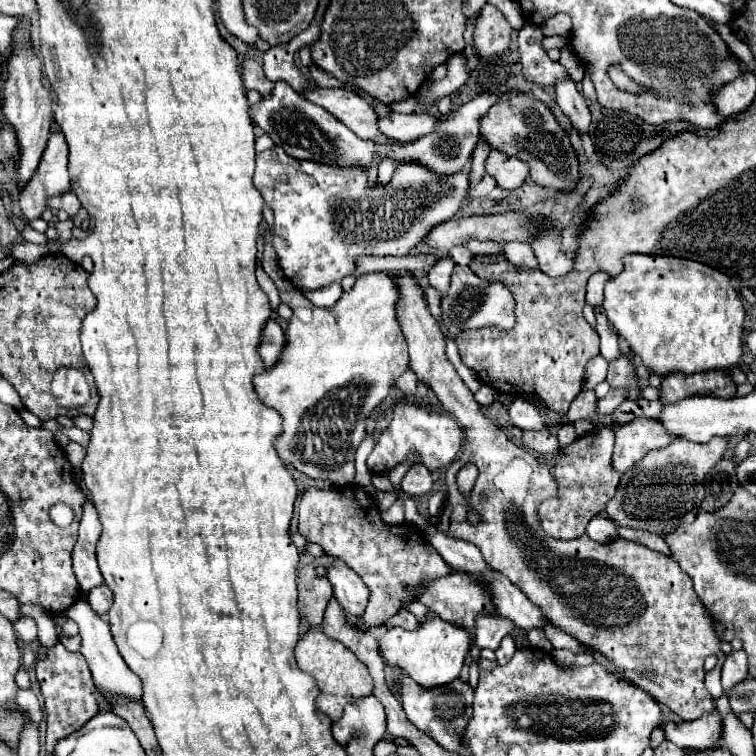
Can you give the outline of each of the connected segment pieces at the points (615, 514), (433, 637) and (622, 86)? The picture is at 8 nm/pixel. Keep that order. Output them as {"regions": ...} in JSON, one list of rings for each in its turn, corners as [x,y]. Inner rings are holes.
{"regions":[[[[675,438],[669,446],[651,450],[641,462],[621,476],[615,498],[607,504],[607,516],[617,526],[643,528],[653,534],[669,534],[685,522],[693,522],[705,496],[705,474],[723,458],[729,438],[713,438],[707,444]]],[[[429,616],[415,632],[403,628],[389,628],[387,634],[379,640],[379,652],[383,662],[403,670],[421,688],[437,688],[453,682],[463,668],[469,648],[471,636],[465,630],[441,620],[439,616]]],[[[609,66],[609,78],[611,78],[613,84],[615,84],[619,90],[623,90],[623,92],[631,92],[631,94],[649,92],[649,88],[637,86],[637,82],[633,82],[633,80],[621,70],[621,66]]]]}

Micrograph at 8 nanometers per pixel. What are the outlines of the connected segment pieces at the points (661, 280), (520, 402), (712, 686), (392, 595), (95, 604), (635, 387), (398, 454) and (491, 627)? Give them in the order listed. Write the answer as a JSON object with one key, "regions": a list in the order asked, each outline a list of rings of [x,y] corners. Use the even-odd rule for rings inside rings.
{"regions":[[[[629,254],[623,258],[623,272],[615,278],[611,278],[607,284],[605,284],[605,302],[603,302],[603,308],[605,308],[605,314],[609,318],[609,322],[613,326],[617,326],[617,332],[629,342],[633,354],[655,374],[659,376],[665,376],[669,372],[683,372],[683,374],[695,374],[695,372],[705,372],[705,370],[727,370],[735,364],[741,362],[741,354],[743,354],[743,318],[745,318],[745,308],[739,300],[739,294],[731,288],[729,284],[729,278],[715,270],[715,268],[709,268],[701,262],[693,262],[693,260],[685,260],[685,258],[673,258],[673,256],[645,256],[645,254]]],[[[515,398],[511,402],[511,406],[509,406],[509,418],[521,430],[547,430],[543,426],[543,420],[541,420],[537,408],[531,402],[523,400],[523,398]]],[[[717,664],[717,666],[705,676],[705,686],[709,688],[709,694],[711,694],[713,698],[717,698],[717,696],[723,694],[723,690],[721,690],[721,664]]],[[[361,486],[345,488],[309,488],[301,496],[297,530],[313,544],[319,544],[325,554],[345,560],[367,584],[369,602],[359,620],[353,626],[361,632],[383,626],[391,616],[395,616],[407,602],[417,600],[417,590],[425,582],[433,582],[441,576],[449,576],[453,570],[447,562],[425,542],[419,528],[387,526],[381,520],[375,500]]],[[[101,584],[101,586],[97,586],[97,588],[93,588],[91,592],[89,592],[89,604],[91,604],[91,608],[99,614],[99,616],[105,616],[107,612],[109,612],[109,608],[111,608],[111,602],[113,602],[113,592],[109,590],[109,586],[107,584]]],[[[621,356],[619,360],[609,362],[609,372],[607,372],[607,382],[611,386],[623,386],[629,392],[629,400],[637,400],[639,394],[639,384],[635,376],[635,366],[627,356]]],[[[399,402],[395,406],[395,414],[393,414],[389,428],[379,436],[379,442],[375,444],[373,452],[369,454],[367,466],[373,474],[385,474],[391,468],[399,466],[401,462],[405,462],[411,454],[415,454],[419,458],[419,462],[427,470],[433,472],[433,470],[447,466],[447,462],[455,460],[455,456],[461,448],[461,442],[463,442],[463,428],[451,416],[439,414],[427,404]]],[[[481,616],[477,618],[477,632],[475,632],[475,644],[479,648],[491,648],[497,650],[501,640],[511,634],[515,624],[509,618],[501,616]]]]}

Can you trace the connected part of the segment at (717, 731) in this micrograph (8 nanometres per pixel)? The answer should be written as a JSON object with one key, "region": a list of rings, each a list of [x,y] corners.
{"region":[[[715,710],[713,714],[705,714],[703,718],[689,720],[689,722],[673,722],[665,720],[659,726],[669,742],[675,746],[689,746],[697,750],[707,750],[723,740],[721,736],[721,716]]]}

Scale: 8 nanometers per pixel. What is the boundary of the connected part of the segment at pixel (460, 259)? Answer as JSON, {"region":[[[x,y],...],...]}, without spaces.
{"region":[[[457,246],[449,252],[449,258],[455,262],[455,264],[469,264],[469,260],[473,258],[473,254],[465,248],[465,246]]]}

